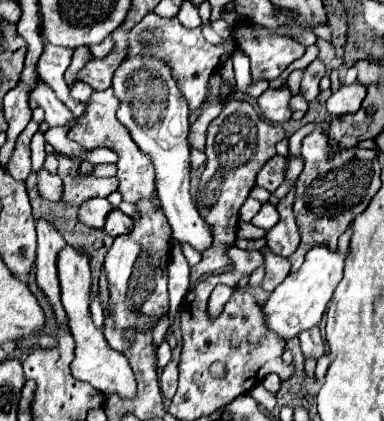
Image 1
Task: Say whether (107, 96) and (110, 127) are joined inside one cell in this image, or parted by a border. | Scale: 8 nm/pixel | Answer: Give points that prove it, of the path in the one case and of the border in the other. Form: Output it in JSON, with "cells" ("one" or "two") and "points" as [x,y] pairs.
{"cells":"one","points":[[109,112]]}

